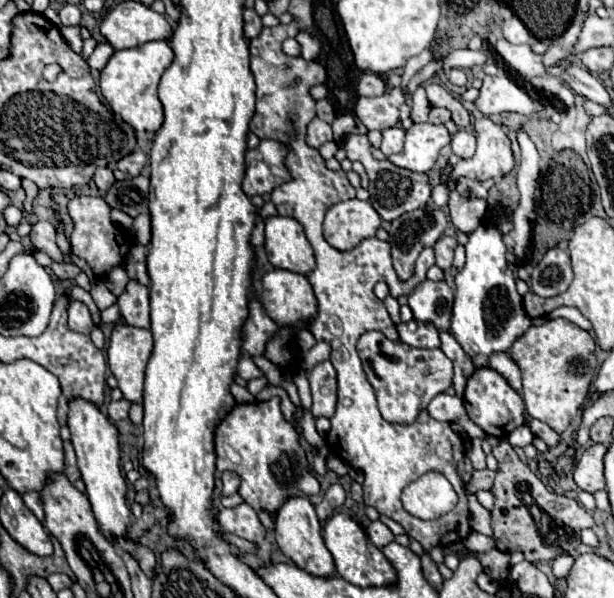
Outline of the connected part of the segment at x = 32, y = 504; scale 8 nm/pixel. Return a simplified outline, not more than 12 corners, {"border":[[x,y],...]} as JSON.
{"border":[[25,492],[23,502],[43,522],[39,492]]}

